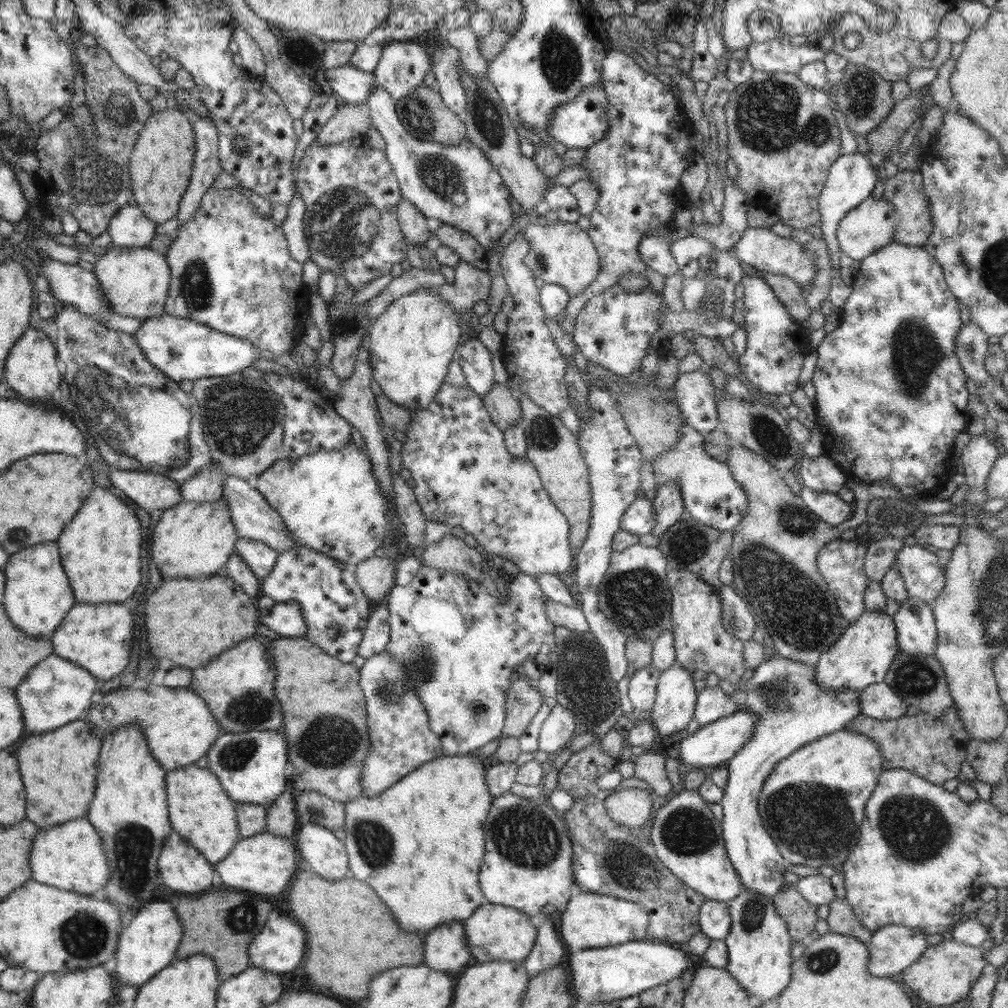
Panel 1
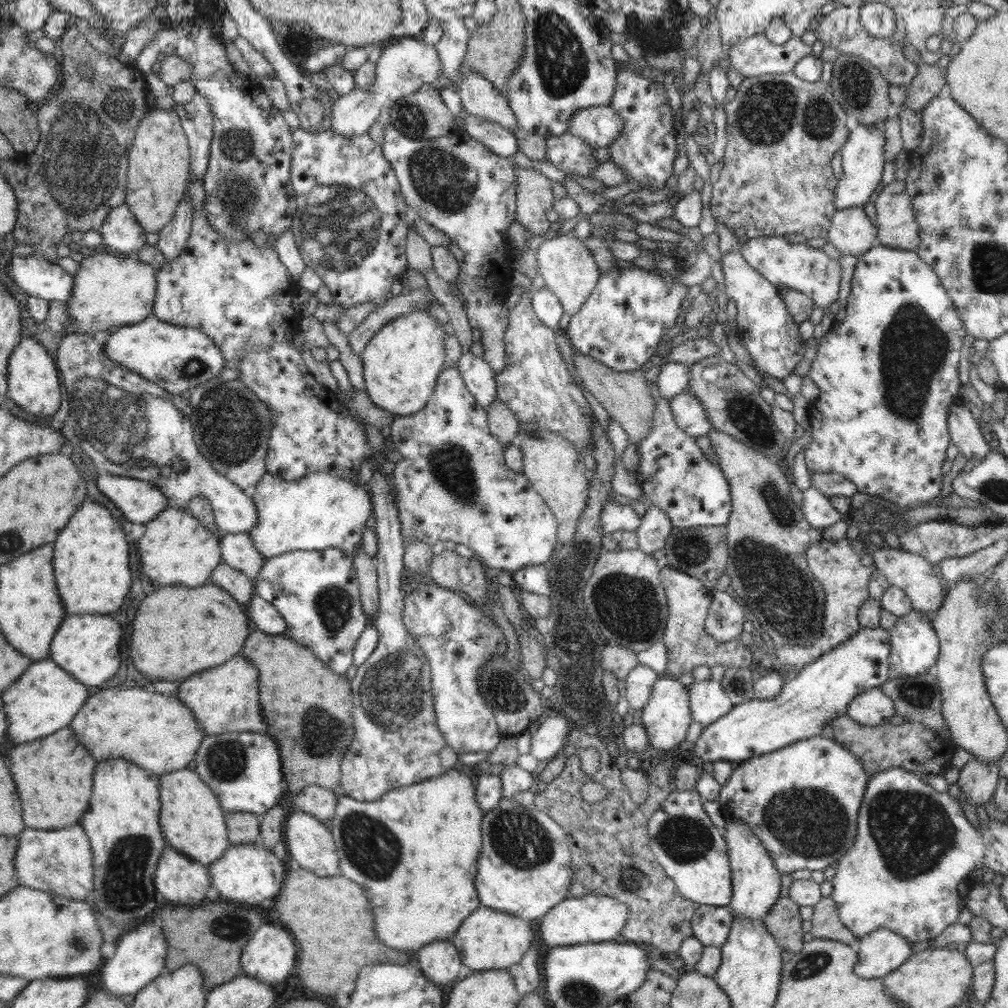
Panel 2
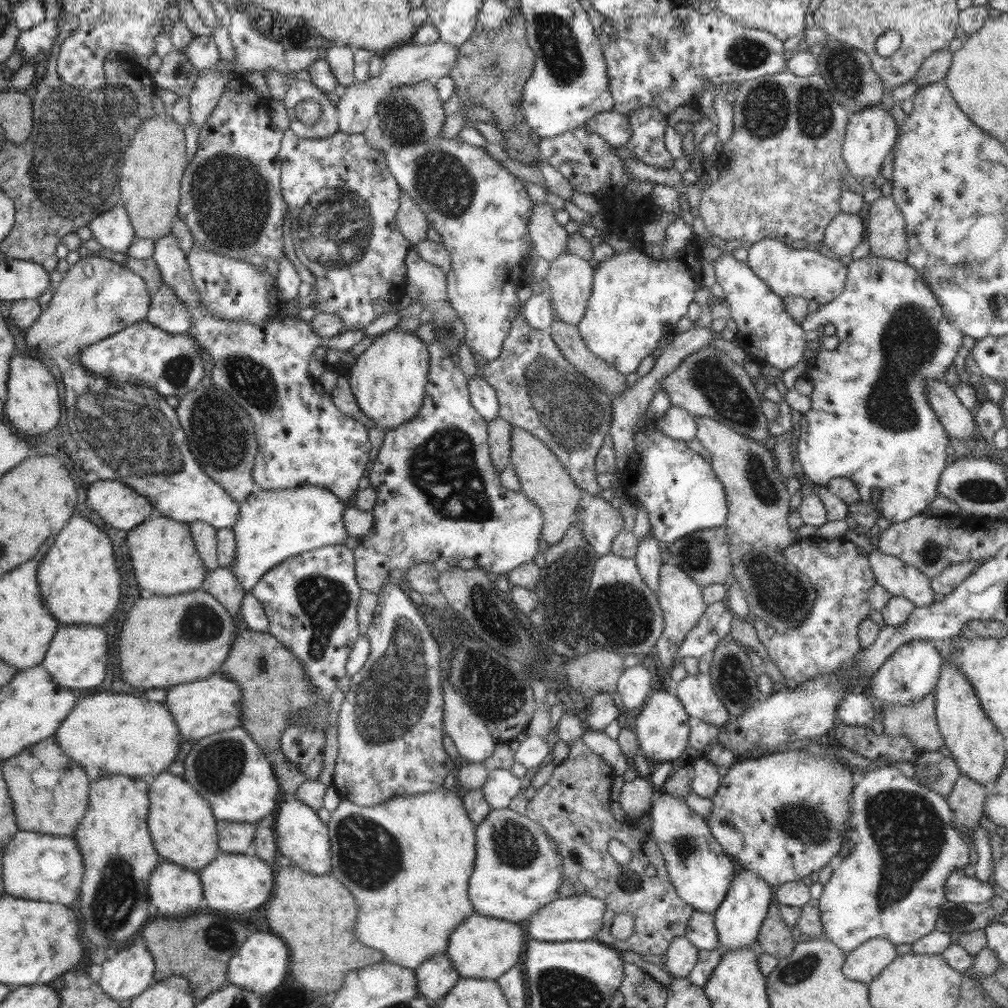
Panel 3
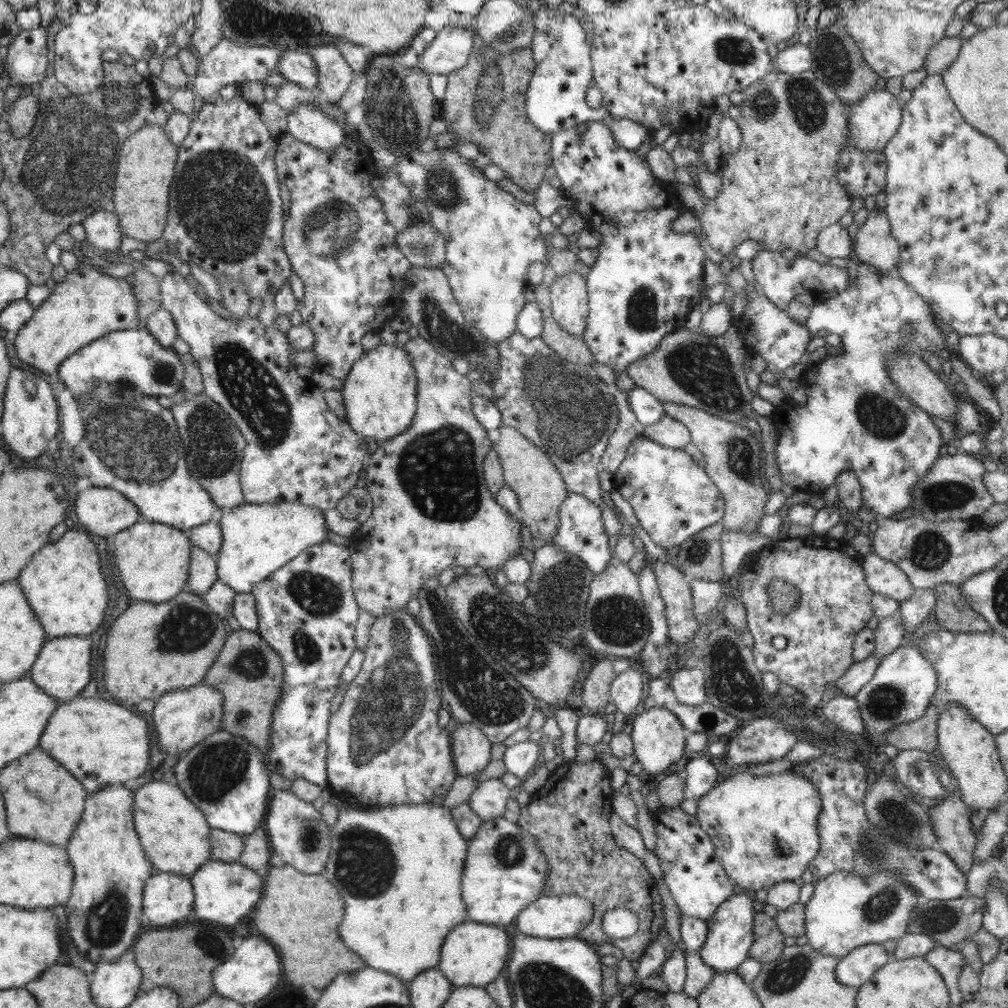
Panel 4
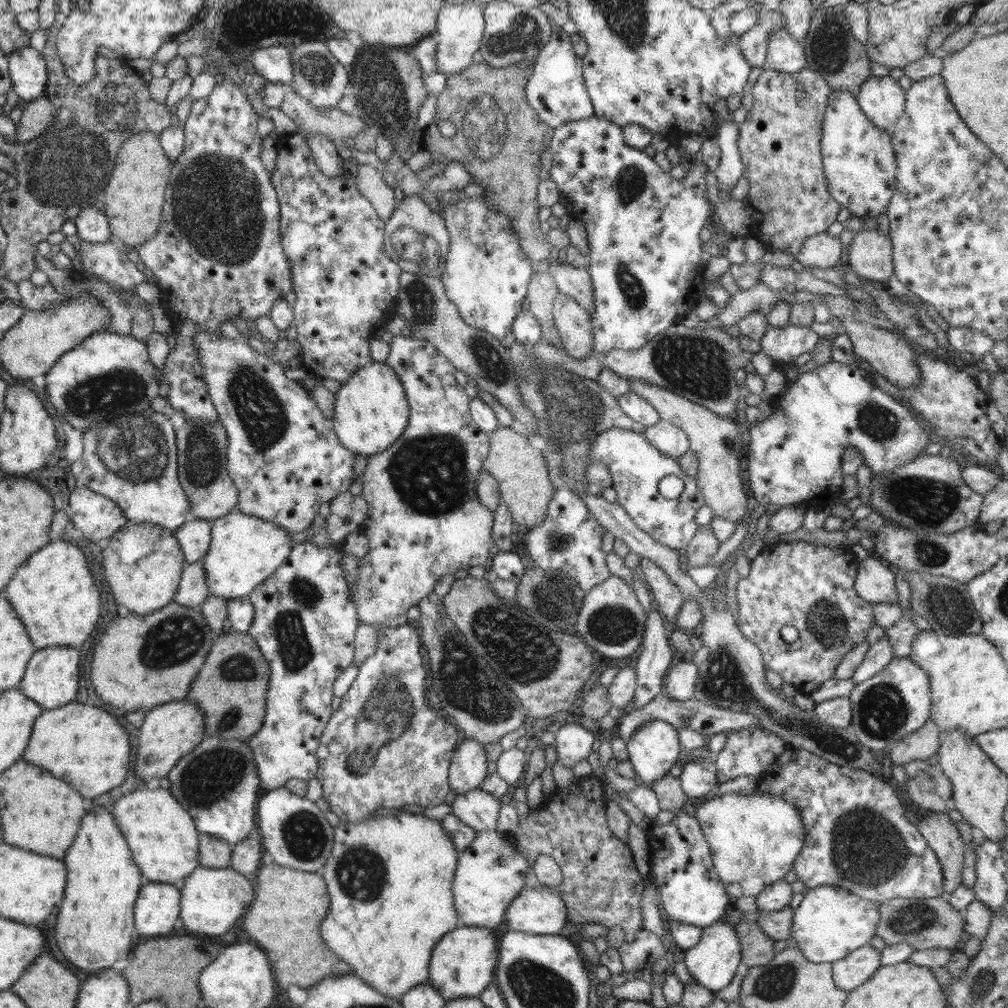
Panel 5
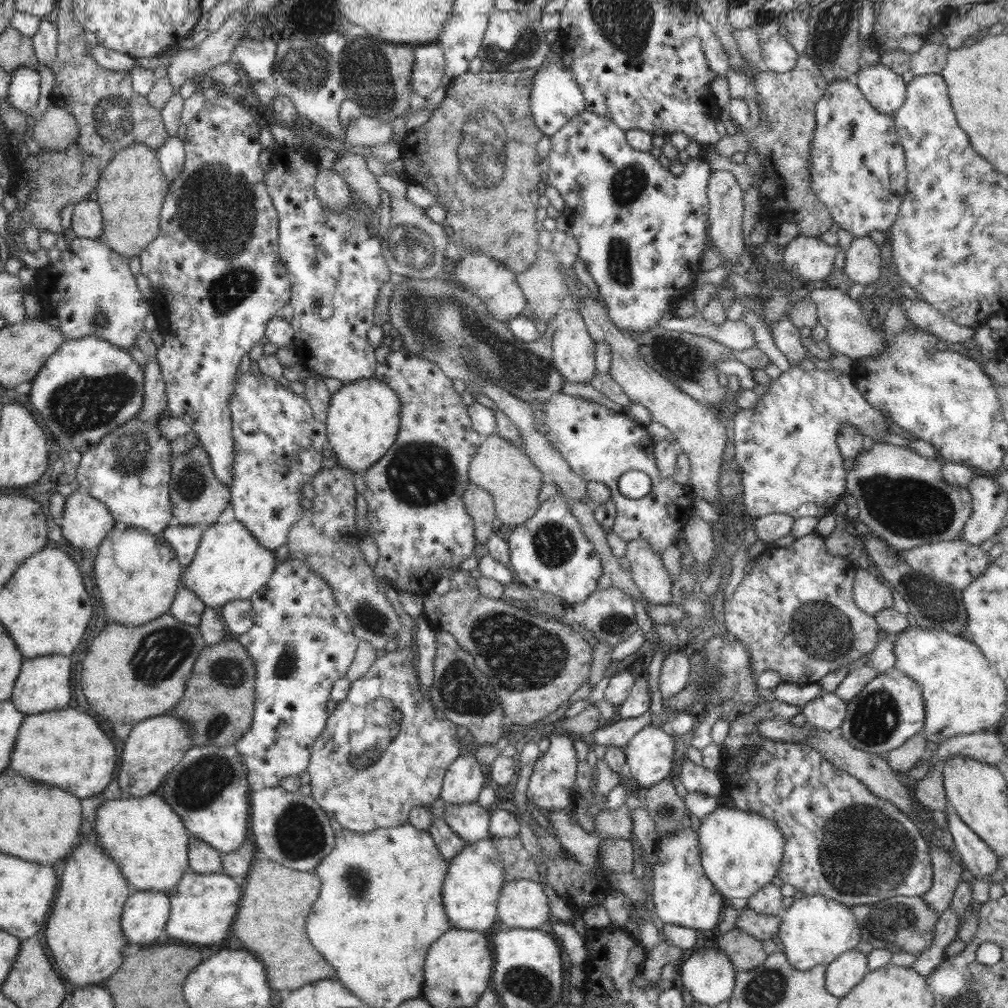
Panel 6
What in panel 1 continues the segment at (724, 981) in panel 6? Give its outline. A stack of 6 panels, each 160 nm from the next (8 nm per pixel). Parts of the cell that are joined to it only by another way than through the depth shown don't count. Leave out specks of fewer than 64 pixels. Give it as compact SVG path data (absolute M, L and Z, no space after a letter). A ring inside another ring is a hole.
M775 654L756 667L753 670L752 678L743 684L747 692L745 708L758 716L759 719L755 735L728 761L729 777L726 788L723 790L721 802L723 808L721 827L728 858L738 873L743 888L764 896L773 897L781 891L786 884L784 876L790 862L778 852L776 844L766 832L765 825L762 824L758 810L758 795L762 790L763 782L780 760L788 758L798 748L821 736L842 730L846 723L861 713L859 707L860 690L858 693L855 690L836 692L831 688L823 688L814 680L814 675L815 665L796 662Z

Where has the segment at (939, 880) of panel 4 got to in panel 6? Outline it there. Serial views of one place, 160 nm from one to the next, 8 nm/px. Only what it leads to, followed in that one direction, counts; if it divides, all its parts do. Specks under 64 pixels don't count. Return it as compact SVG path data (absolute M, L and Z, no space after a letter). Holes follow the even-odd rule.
M768 698L768 701L756 705L752 710L740 713L729 725L727 737L721 744L721 767L726 767L726 761L737 756L737 752L745 750L747 746L755 746L755 749L746 770L726 776L717 771L721 780L719 793L738 810L763 816L779 828L785 838L785 851L777 876L797 891L805 895L820 894L847 906L876 903L900 895L921 897L932 886L931 846L914 822L887 798L872 794L867 786L849 772L824 760L808 743L775 741L758 732L757 722L769 718L791 720L801 713L801 708Z

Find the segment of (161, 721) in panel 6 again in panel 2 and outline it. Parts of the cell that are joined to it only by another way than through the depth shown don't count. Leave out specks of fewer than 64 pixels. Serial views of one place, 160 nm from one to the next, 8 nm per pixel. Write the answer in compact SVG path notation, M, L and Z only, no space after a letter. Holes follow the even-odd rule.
M236 654L224 664L219 664L181 681L176 695L192 711L206 735L242 731L266 733L267 722L259 703L258 673L258 669L251 663L251 660Z

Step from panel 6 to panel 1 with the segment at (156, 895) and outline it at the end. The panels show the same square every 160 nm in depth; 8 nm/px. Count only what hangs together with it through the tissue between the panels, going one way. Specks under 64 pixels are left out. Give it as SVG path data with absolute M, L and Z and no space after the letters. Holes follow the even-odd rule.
M172 831L163 844L157 867L164 884L170 890L186 895L199 895L218 888L226 888L216 872L214 864L204 858L204 855L196 850L183 836Z

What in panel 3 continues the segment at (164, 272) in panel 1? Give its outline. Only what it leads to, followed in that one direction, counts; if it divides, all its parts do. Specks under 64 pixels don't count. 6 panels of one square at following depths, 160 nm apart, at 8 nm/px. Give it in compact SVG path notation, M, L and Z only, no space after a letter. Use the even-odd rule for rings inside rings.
M92 255L82 257L71 265L62 282L53 291L49 305L25 329L25 343L34 354L48 356L77 356L90 345L120 332L123 328L144 321L151 301L144 279L112 260Z

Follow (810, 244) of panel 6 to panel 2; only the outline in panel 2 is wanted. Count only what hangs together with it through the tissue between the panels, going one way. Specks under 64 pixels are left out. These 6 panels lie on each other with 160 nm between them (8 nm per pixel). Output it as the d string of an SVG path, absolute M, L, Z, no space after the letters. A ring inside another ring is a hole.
M850 207L837 210L831 220L827 240L835 246L842 255L861 257L870 247L879 244L877 240L877 224L874 225L864 213L863 207Z

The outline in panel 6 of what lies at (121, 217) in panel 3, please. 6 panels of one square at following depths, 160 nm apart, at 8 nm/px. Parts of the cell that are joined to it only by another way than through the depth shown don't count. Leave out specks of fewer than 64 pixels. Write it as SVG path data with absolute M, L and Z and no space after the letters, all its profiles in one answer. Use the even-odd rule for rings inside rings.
M89 198L74 205L71 228L80 238L99 238L102 234L103 218L100 205Z

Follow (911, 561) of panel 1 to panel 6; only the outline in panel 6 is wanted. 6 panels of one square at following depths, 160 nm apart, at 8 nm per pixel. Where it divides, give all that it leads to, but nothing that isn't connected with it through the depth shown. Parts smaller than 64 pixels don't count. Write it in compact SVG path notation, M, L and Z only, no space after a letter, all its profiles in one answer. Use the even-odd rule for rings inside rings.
M864 569L855 571L853 599L862 612L874 617L881 610L892 607L892 592L872 573Z

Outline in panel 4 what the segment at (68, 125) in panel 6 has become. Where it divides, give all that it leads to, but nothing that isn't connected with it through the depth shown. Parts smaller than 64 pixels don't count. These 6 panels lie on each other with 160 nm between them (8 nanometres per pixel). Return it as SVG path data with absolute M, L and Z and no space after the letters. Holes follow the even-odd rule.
M31 93L18 97L9 110L6 109L4 118L10 123L15 139L22 139L30 134L39 115L38 101L36 93Z

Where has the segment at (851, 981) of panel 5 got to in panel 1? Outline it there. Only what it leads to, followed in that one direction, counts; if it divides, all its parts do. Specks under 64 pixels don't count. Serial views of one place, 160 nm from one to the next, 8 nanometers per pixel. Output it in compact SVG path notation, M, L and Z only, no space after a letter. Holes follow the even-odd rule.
M900 924L886 925L873 931L867 947L870 954L868 972L878 978L890 978L900 975L906 968L914 964L916 960L919 960L922 953L928 948L926 934L922 934L919 928L908 928Z

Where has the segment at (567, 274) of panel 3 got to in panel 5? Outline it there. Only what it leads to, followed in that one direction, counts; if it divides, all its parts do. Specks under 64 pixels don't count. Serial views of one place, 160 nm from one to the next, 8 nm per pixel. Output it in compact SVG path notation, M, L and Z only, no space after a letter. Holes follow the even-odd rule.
M559 292L552 305L552 314L563 350L568 356L580 359L593 353L591 316L573 296Z

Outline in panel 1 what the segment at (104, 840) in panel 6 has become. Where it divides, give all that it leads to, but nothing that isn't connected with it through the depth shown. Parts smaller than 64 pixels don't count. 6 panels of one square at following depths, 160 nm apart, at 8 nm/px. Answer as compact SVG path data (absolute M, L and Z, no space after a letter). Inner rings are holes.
M196 763L179 767L166 773L166 794L169 812L169 821L174 832L183 836L196 850L199 850L206 860L215 864L224 860L234 845L240 840L238 823L236 822L236 802L232 800L227 791L223 789L222 783L210 770L200 768Z

